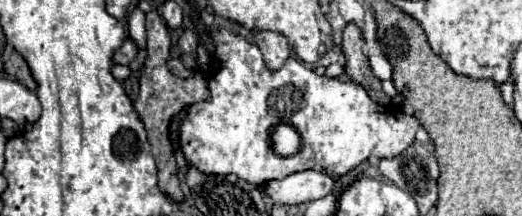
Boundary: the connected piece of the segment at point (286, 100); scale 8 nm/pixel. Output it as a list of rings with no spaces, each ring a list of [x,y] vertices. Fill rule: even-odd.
[[[218,29],[210,31],[214,49],[216,49],[216,61],[218,71],[210,79],[210,99],[190,105],[186,119],[180,123],[180,147],[186,155],[186,161],[198,167],[204,173],[212,175],[228,175],[234,173],[240,179],[262,187],[264,183],[270,183],[274,179],[284,179],[290,173],[298,171],[322,171],[330,177],[338,179],[340,175],[346,175],[360,163],[364,163],[368,157],[378,159],[394,159],[410,143],[414,143],[414,135],[420,127],[418,119],[412,115],[406,115],[398,107],[398,117],[392,107],[380,107],[374,103],[366,89],[354,81],[344,83],[340,79],[332,77],[318,77],[312,69],[304,67],[298,59],[288,57],[288,61],[274,73],[270,73],[264,67],[262,53],[258,45],[248,43],[242,35],[230,31],[230,29]],[[276,123],[290,123],[298,135],[300,135],[300,151],[282,157],[276,155],[272,149],[272,131]]]

